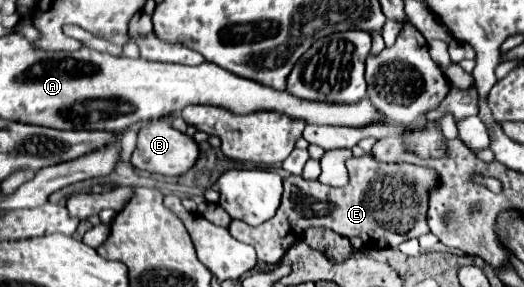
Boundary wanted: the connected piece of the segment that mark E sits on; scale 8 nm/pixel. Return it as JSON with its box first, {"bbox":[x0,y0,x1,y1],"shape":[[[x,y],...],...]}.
{"bbox":[229,155,437,265],"shape":[[[369,155],[347,159],[347,169],[351,181],[341,189],[321,185],[319,181],[305,181],[299,175],[287,177],[283,181],[283,201],[273,219],[259,227],[247,227],[243,221],[231,221],[229,233],[237,241],[253,245],[257,259],[269,265],[277,265],[293,245],[293,239],[309,227],[327,227],[343,237],[361,237],[369,247],[377,249],[397,247],[407,239],[429,233],[427,193],[437,185],[437,173],[433,173],[433,169],[409,163],[381,165]]]}

